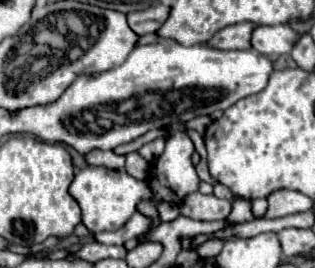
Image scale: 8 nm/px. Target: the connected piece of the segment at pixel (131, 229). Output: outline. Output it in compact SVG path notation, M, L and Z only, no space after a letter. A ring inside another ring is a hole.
M136 212L120 230L98 232L96 242L100 242L100 244L124 244L130 238L138 238L138 236L146 234L146 230L150 232L150 228L152 228L152 218L144 216L142 212Z

